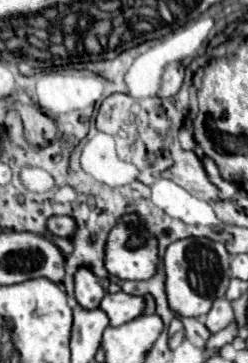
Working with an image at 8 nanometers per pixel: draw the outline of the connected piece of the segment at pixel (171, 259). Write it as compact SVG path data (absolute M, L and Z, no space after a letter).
M183 238L169 244L163 256L165 294L169 308L181 318L205 316L213 300L225 296L229 284L229 262L231 254L225 250L225 246L209 238Z

